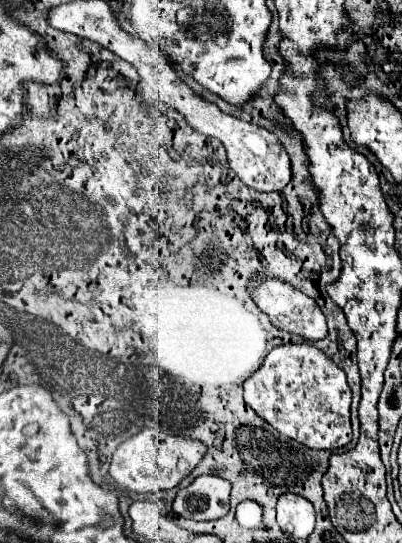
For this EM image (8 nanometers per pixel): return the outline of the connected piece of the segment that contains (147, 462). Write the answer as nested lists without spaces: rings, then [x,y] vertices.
[[[143,429],[137,435],[125,439],[117,447],[111,459],[109,475],[115,479],[117,485],[133,493],[147,495],[147,493],[167,491],[179,485],[181,479],[185,479],[199,465],[203,455],[205,455],[205,443],[201,441],[155,431],[155,429]]]

